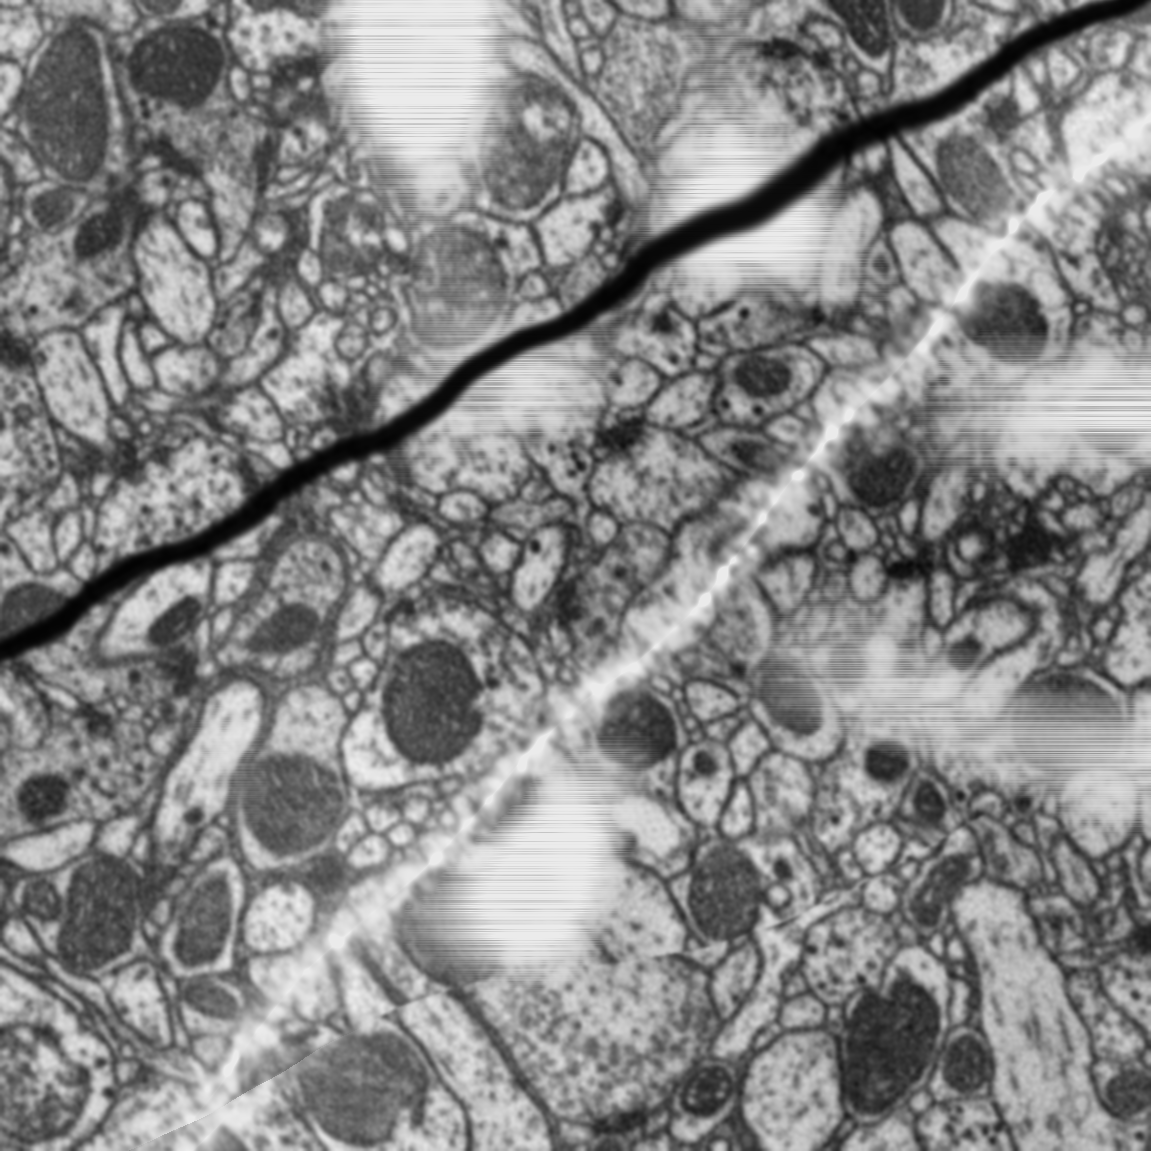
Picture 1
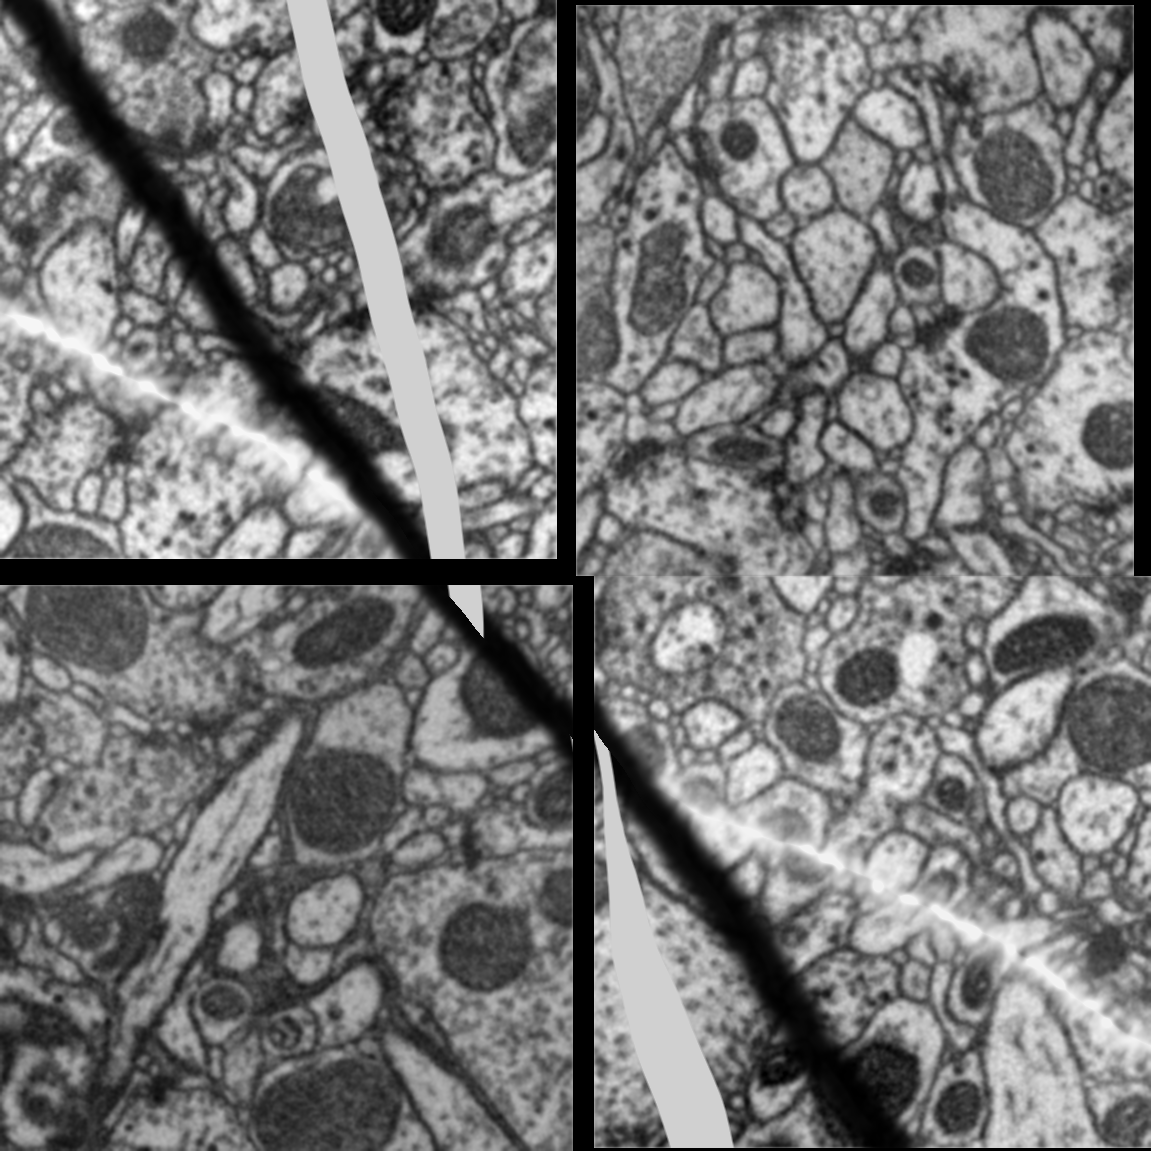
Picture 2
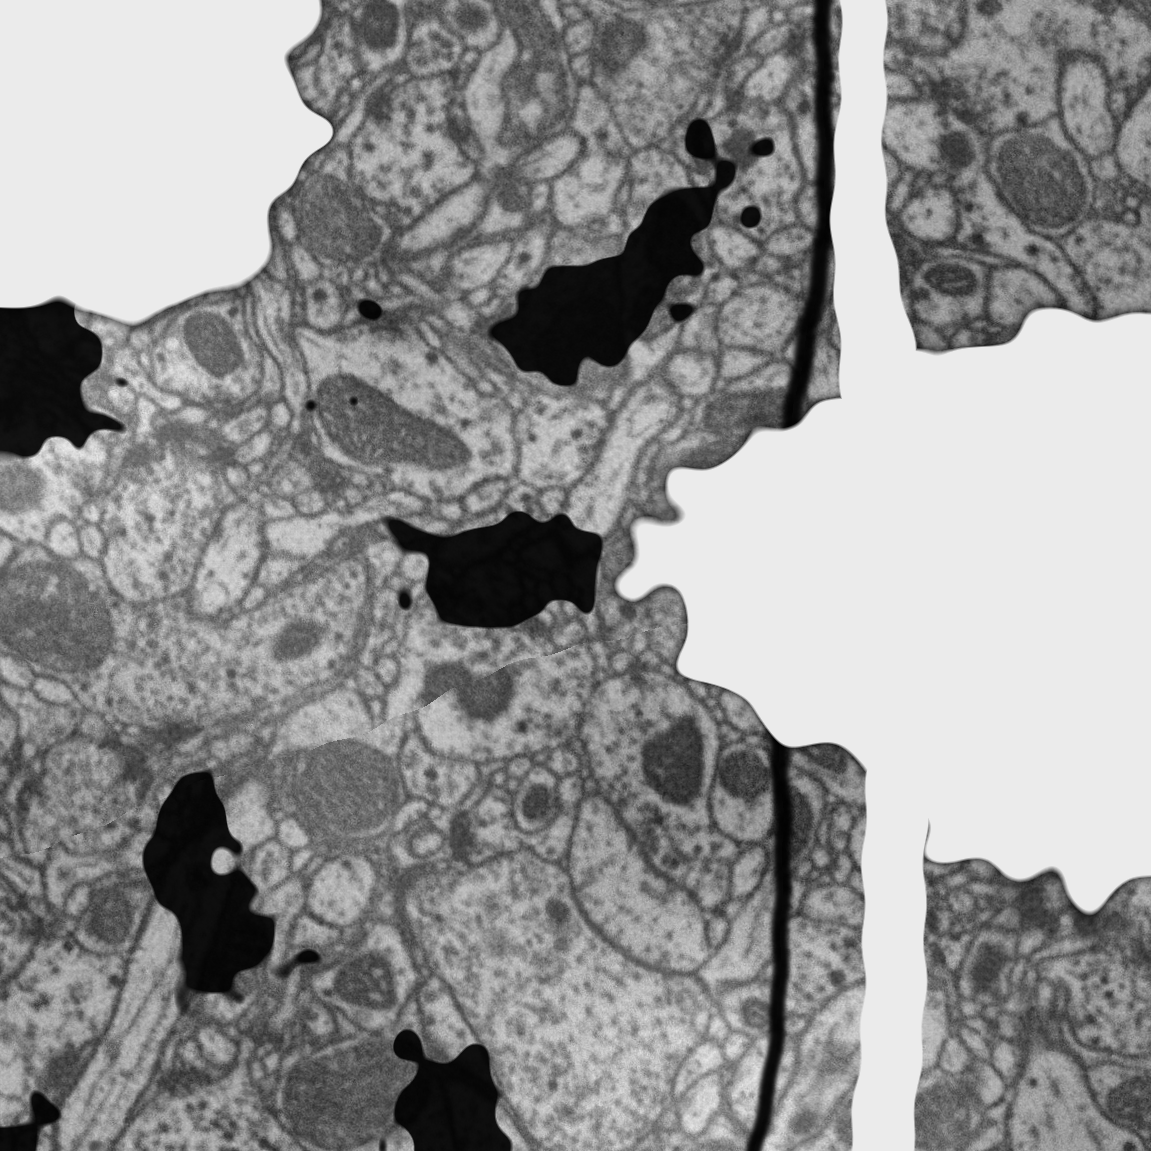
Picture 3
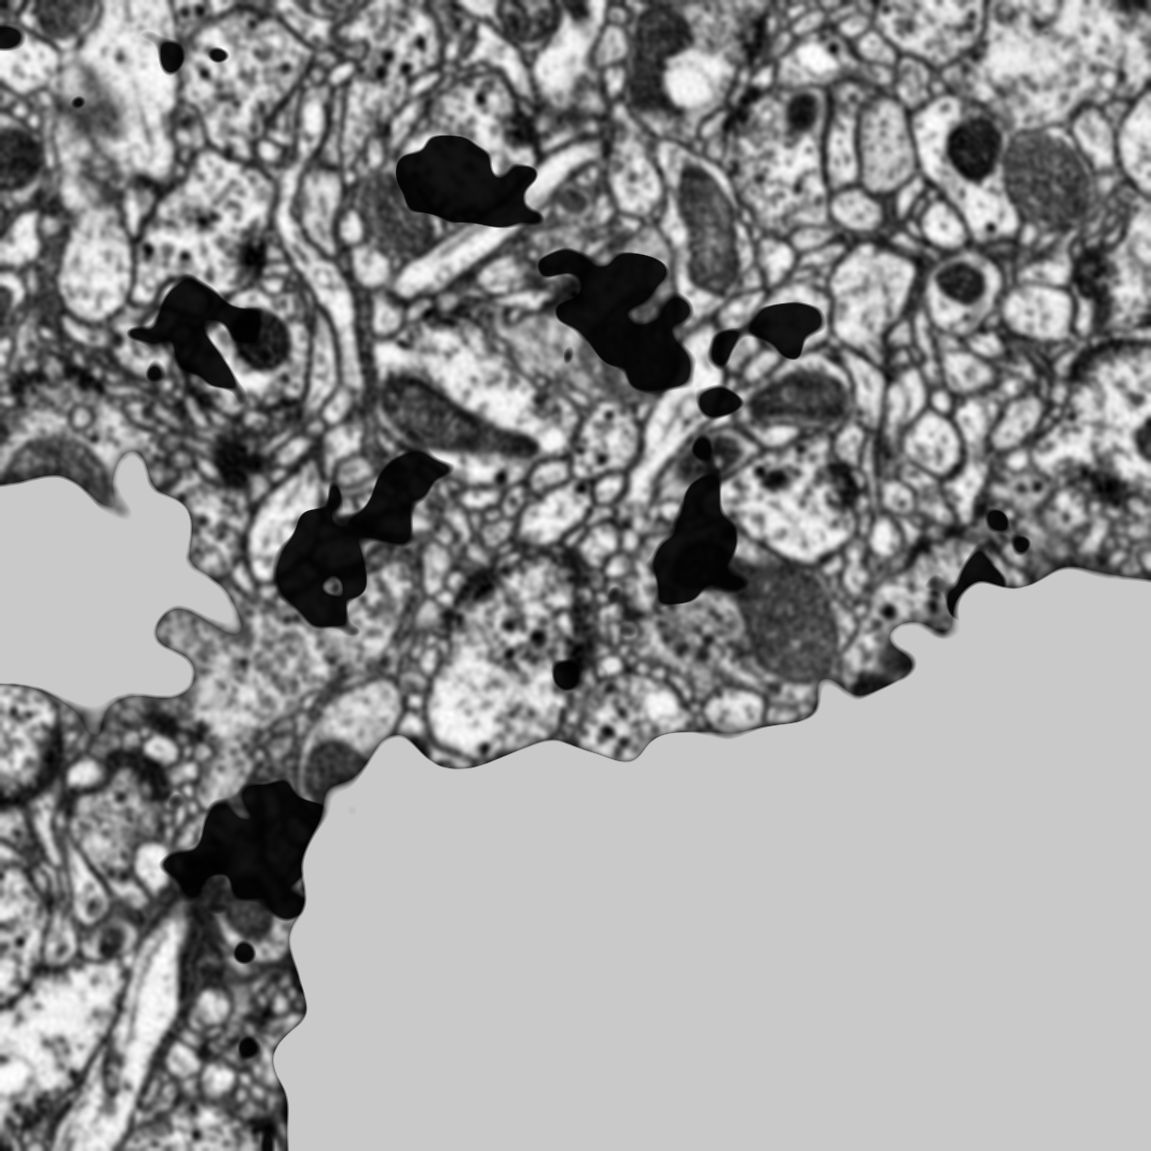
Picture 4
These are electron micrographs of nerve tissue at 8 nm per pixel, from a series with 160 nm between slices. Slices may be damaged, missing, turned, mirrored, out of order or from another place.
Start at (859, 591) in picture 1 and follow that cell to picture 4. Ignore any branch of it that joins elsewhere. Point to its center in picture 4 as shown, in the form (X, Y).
(886, 538)

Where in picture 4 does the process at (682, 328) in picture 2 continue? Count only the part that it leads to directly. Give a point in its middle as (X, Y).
(739, 312)

